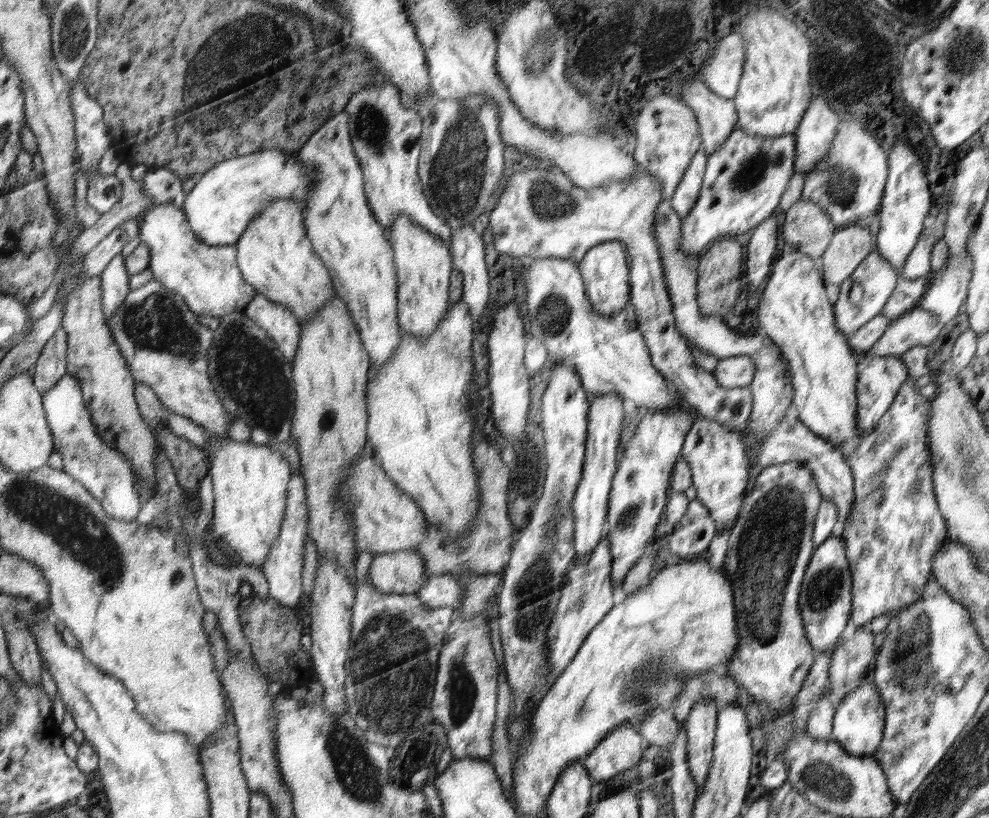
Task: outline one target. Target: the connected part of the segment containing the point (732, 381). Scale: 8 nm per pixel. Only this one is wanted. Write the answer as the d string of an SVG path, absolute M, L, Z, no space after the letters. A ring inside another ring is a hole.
M748 356L720 359L713 375L716 382L724 388L748 386L754 376L754 363Z

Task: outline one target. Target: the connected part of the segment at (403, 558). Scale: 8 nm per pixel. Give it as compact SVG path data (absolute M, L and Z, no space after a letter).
M416 550L376 555L369 569L373 585L384 594L414 593L426 581L425 562Z

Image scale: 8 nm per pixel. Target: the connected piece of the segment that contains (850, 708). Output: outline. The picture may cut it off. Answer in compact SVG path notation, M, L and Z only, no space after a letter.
M863 679L835 708L832 739L839 742L848 754L858 757L873 757L882 742L885 725L885 706L875 682Z

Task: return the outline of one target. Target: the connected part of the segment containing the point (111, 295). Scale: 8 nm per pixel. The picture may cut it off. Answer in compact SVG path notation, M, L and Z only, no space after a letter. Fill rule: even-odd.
M117 254L108 266L99 274L101 279L102 306L105 307L106 318L116 313L116 307L124 303L124 297L131 292L130 277L125 267L125 256Z

